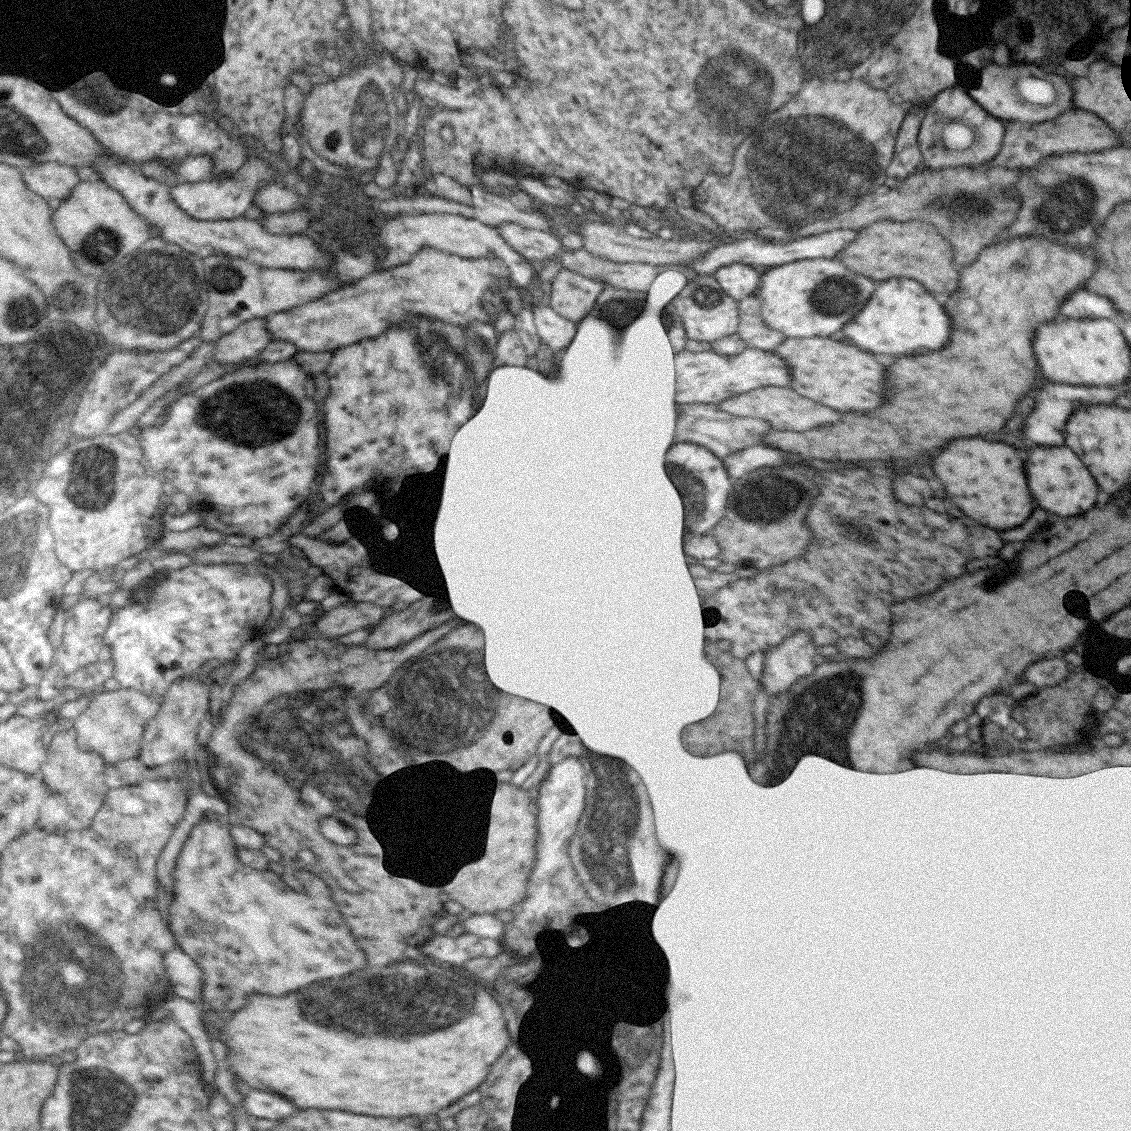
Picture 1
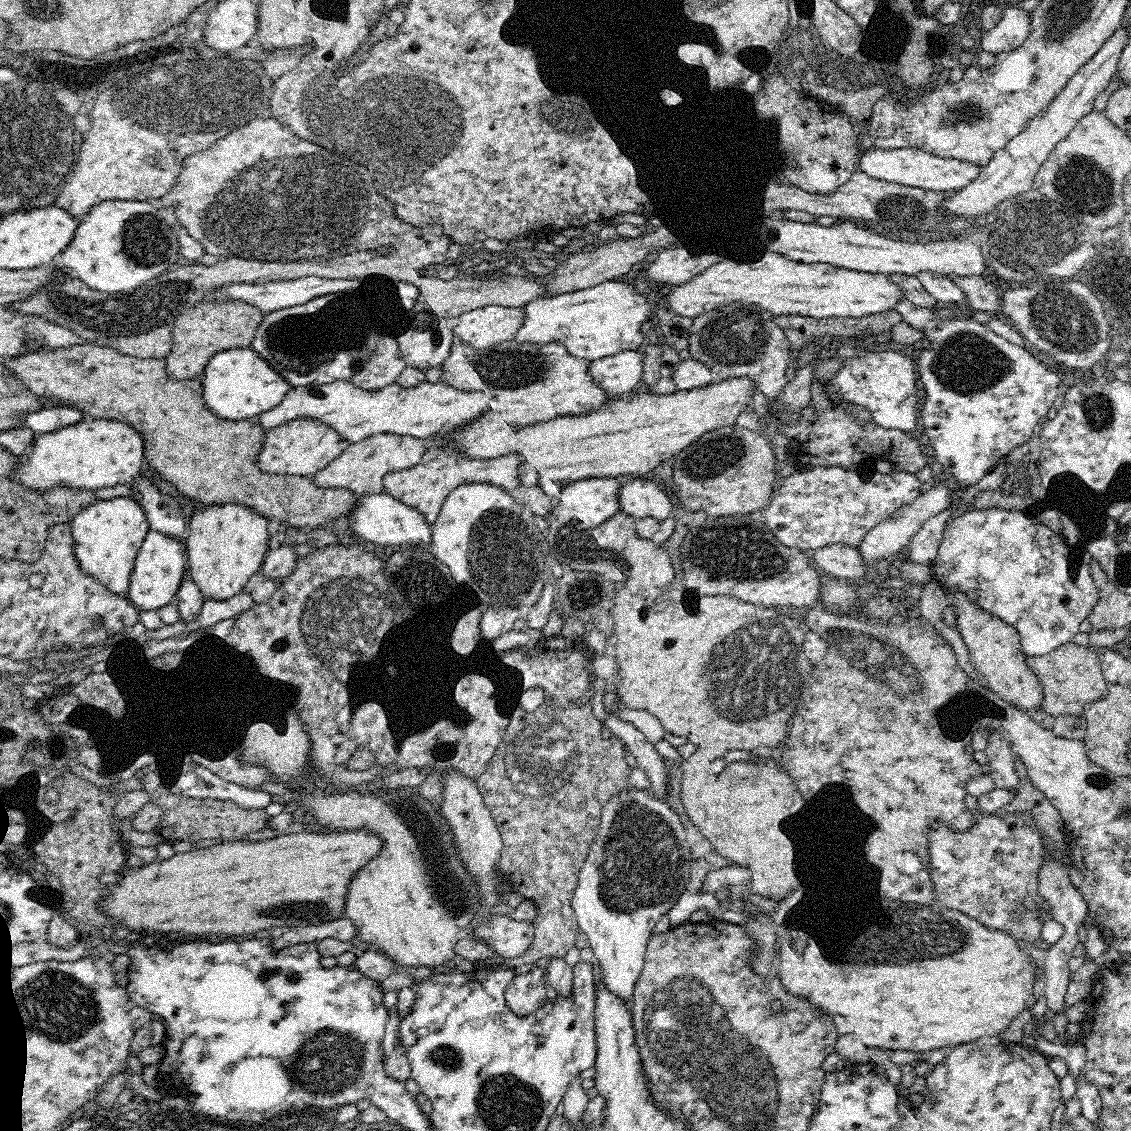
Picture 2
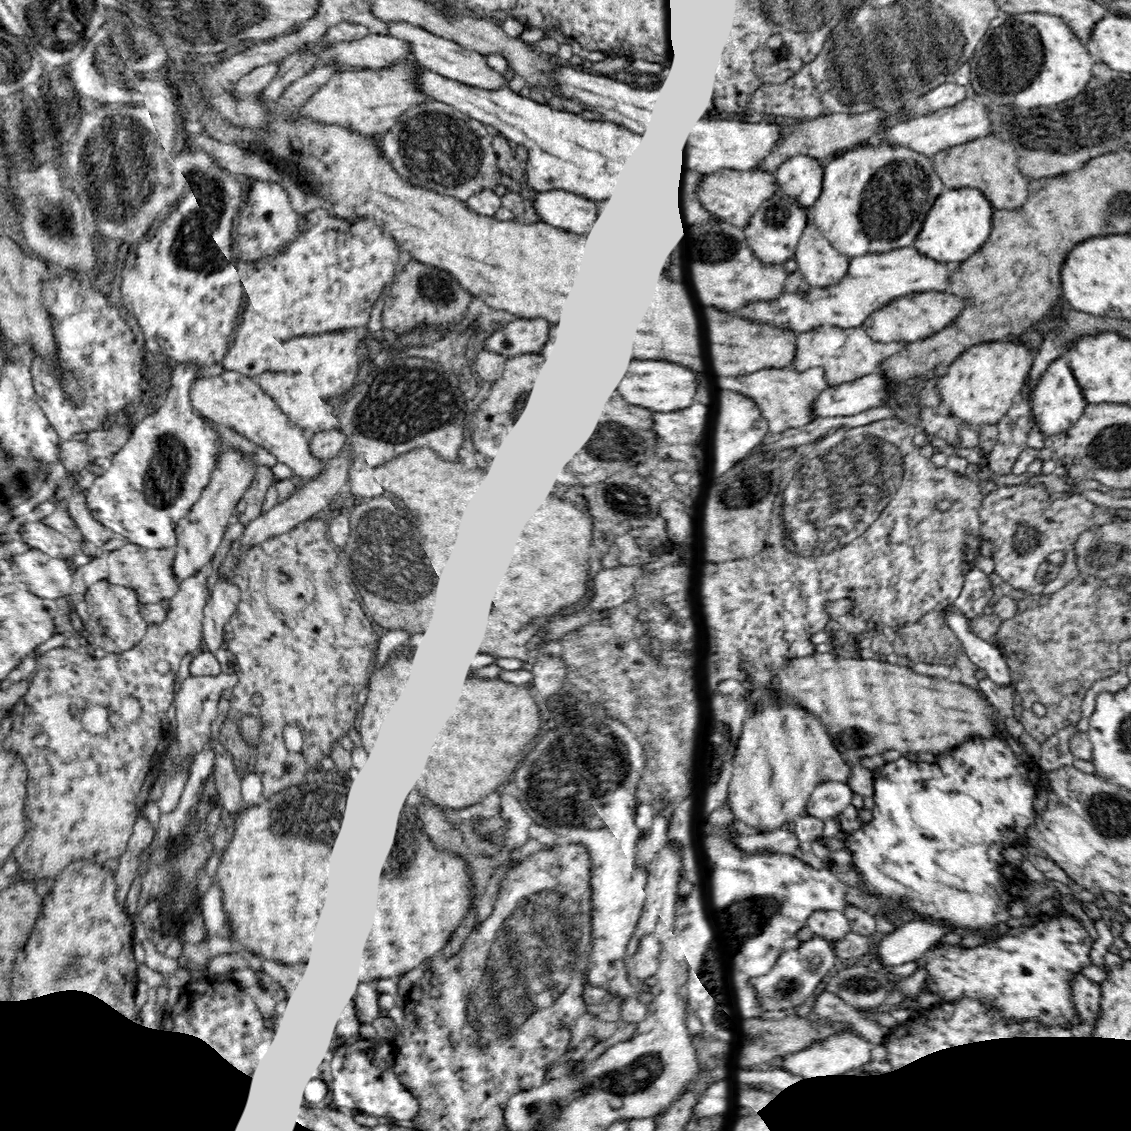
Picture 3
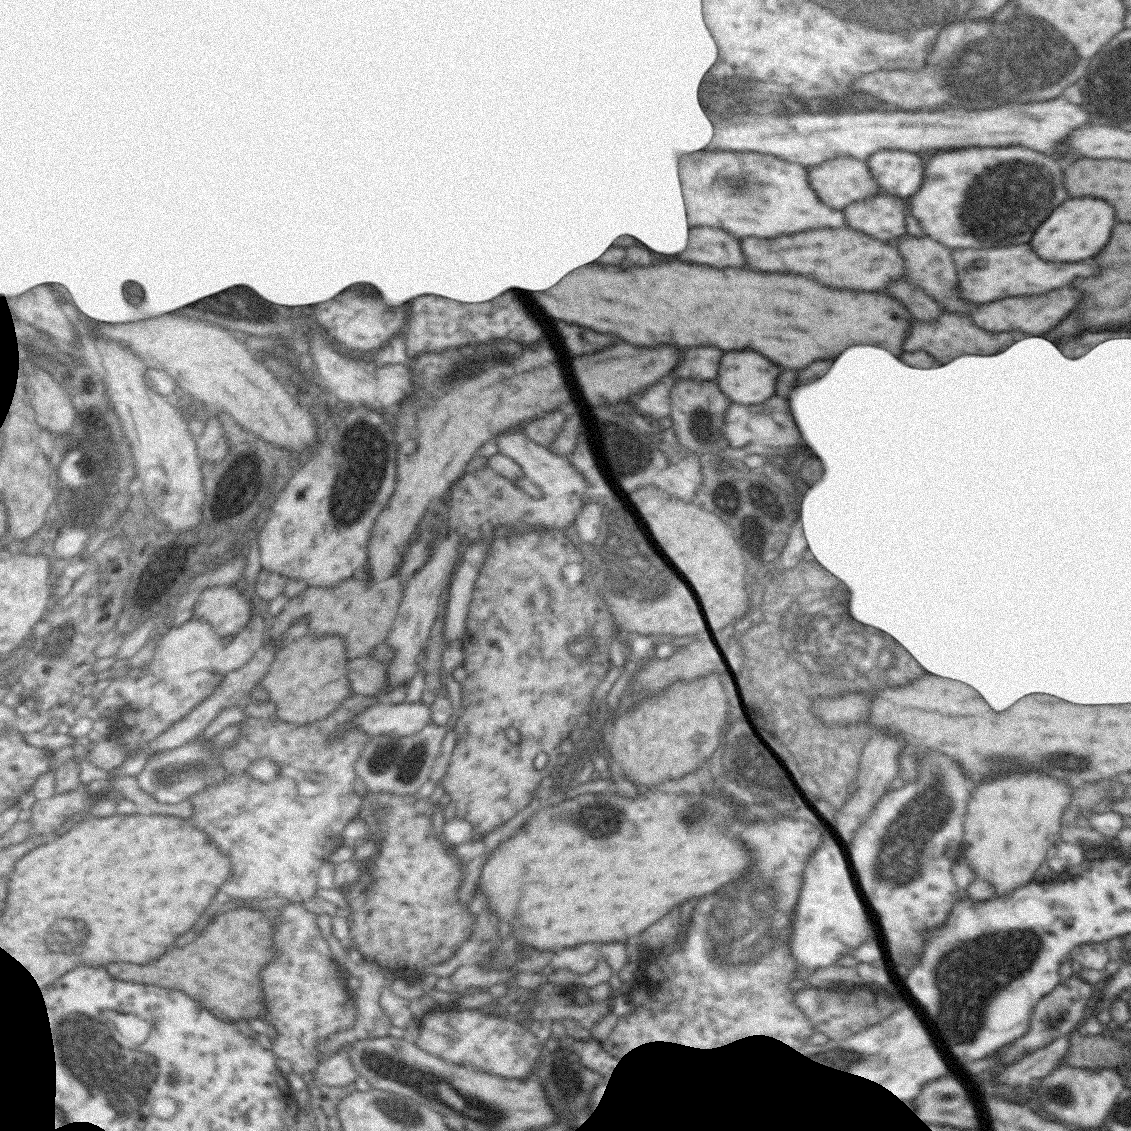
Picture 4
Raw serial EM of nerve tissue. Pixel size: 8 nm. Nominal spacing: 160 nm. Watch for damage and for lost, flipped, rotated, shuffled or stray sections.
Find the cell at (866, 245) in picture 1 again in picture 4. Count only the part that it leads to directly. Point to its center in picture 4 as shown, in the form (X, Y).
(1128, 184)

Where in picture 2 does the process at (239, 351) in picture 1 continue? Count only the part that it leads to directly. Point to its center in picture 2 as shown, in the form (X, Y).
(941, 288)

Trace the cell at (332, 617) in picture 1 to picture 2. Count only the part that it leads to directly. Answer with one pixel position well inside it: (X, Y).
(844, 563)

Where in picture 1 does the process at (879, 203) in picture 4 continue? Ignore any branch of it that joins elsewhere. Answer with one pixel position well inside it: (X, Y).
(707, 314)

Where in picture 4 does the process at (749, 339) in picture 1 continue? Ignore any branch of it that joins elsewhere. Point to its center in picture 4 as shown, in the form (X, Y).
(930, 265)

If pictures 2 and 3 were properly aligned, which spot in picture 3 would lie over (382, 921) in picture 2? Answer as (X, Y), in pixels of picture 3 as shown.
(809, 753)

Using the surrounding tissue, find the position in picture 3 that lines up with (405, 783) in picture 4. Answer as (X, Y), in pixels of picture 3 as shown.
(200, 727)

